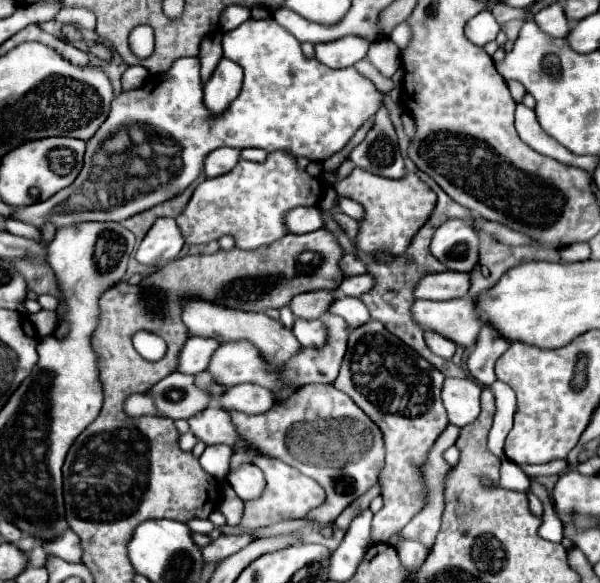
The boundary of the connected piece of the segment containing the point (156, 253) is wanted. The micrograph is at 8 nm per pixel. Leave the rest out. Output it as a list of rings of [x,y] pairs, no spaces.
[[[160,217],[150,227],[146,237],[142,239],[136,261],[144,265],[156,265],[160,261],[172,261],[178,257],[184,241],[180,237],[180,229],[172,217]]]

